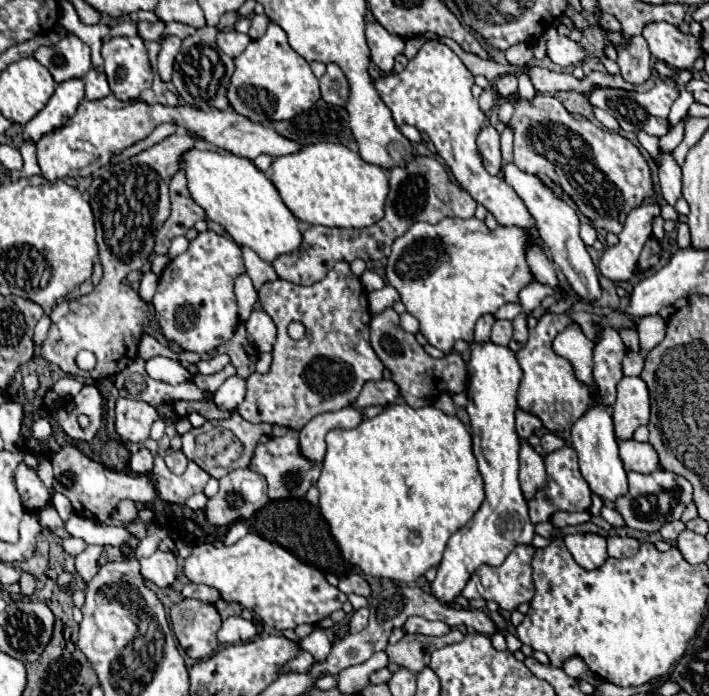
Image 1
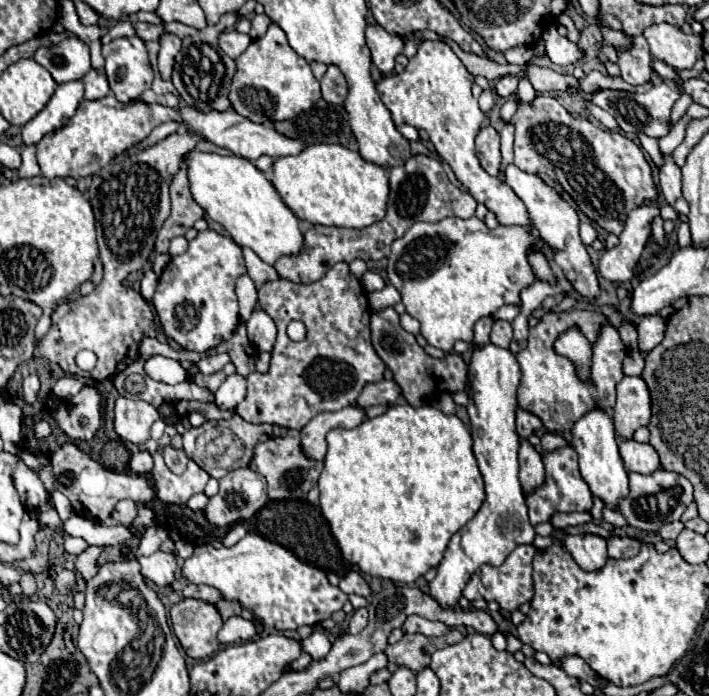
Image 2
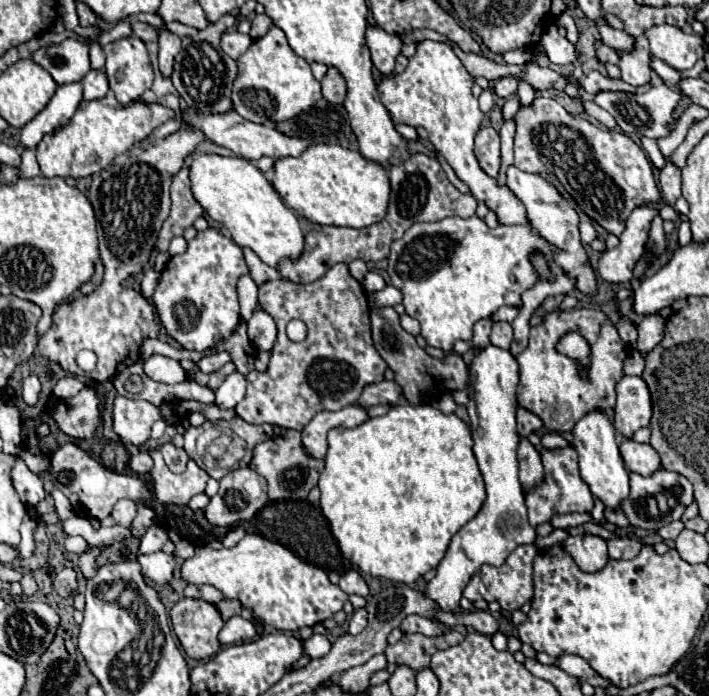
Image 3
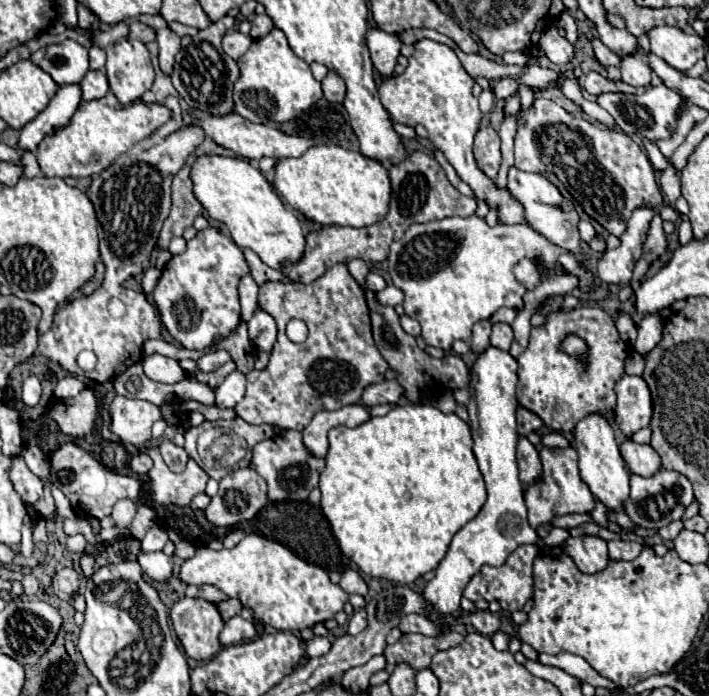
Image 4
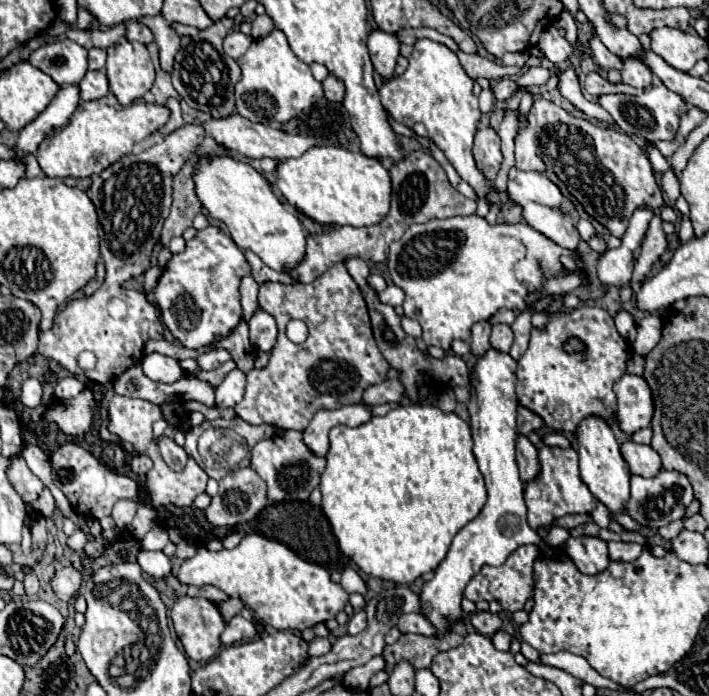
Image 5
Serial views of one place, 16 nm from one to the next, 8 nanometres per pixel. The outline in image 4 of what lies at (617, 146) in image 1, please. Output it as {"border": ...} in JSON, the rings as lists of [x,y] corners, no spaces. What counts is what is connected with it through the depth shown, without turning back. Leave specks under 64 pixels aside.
{"border":[[[536,98],[528,110],[516,114],[518,132],[514,138],[514,166],[524,172],[552,172],[582,206],[582,210],[620,236],[634,208],[644,204],[660,206],[662,194],[654,180],[654,170],[644,150],[624,132],[600,128],[584,118],[568,114],[548,98]]]}

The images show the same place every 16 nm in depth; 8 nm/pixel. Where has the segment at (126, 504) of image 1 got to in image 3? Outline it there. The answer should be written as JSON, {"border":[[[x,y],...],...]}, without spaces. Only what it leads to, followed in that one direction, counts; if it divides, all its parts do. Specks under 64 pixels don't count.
{"border":[[[120,500],[114,506],[112,518],[116,520],[116,524],[128,528],[132,524],[132,520],[134,520],[134,514],[136,514],[136,502],[132,502],[132,500]]]}

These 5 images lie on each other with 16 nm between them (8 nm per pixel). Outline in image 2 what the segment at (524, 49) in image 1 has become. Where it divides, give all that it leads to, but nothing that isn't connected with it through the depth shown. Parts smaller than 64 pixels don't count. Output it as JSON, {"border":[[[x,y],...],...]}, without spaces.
{"border":[[[514,46],[510,50],[504,52],[508,64],[516,64],[516,66],[526,66],[530,60],[532,60],[532,46]]]}

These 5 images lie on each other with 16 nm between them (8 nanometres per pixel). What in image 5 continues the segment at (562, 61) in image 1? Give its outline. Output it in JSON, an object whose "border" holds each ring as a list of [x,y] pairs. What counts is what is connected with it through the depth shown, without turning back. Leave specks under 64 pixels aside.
{"border":[[[550,26],[550,28],[546,28],[546,30],[542,32],[540,42],[538,42],[538,48],[540,48],[542,54],[544,54],[550,62],[554,62],[554,64],[564,64],[564,62],[568,62],[568,60],[572,58],[572,54],[574,54],[574,46],[572,46],[564,36],[558,34],[556,26]]]}

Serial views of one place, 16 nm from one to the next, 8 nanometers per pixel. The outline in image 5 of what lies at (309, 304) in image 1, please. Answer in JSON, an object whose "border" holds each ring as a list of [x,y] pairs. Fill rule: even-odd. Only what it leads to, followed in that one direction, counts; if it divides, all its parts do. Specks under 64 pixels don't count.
{"border":[[[334,264],[312,284],[280,284],[266,282],[260,286],[258,304],[262,310],[272,314],[278,324],[278,342],[270,352],[270,362],[262,370],[252,370],[246,374],[246,394],[242,402],[234,406],[236,414],[250,424],[272,424],[282,430],[304,430],[316,410],[334,410],[346,404],[356,404],[362,398],[362,392],[378,382],[386,380],[386,372],[390,370],[384,356],[378,352],[378,346],[372,336],[372,326],[368,318],[368,310],[364,308],[364,296],[358,284],[352,280],[344,264]],[[292,320],[304,320],[310,334],[306,342],[294,344],[286,338],[286,324]]]}

